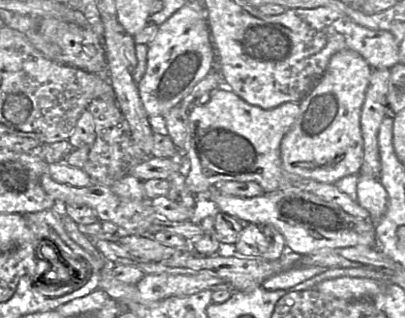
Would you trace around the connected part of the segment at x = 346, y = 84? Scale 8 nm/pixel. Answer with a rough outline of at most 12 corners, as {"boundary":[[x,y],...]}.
{"boundary":[[330,58],[281,140],[286,172],[359,174],[372,68]]}

